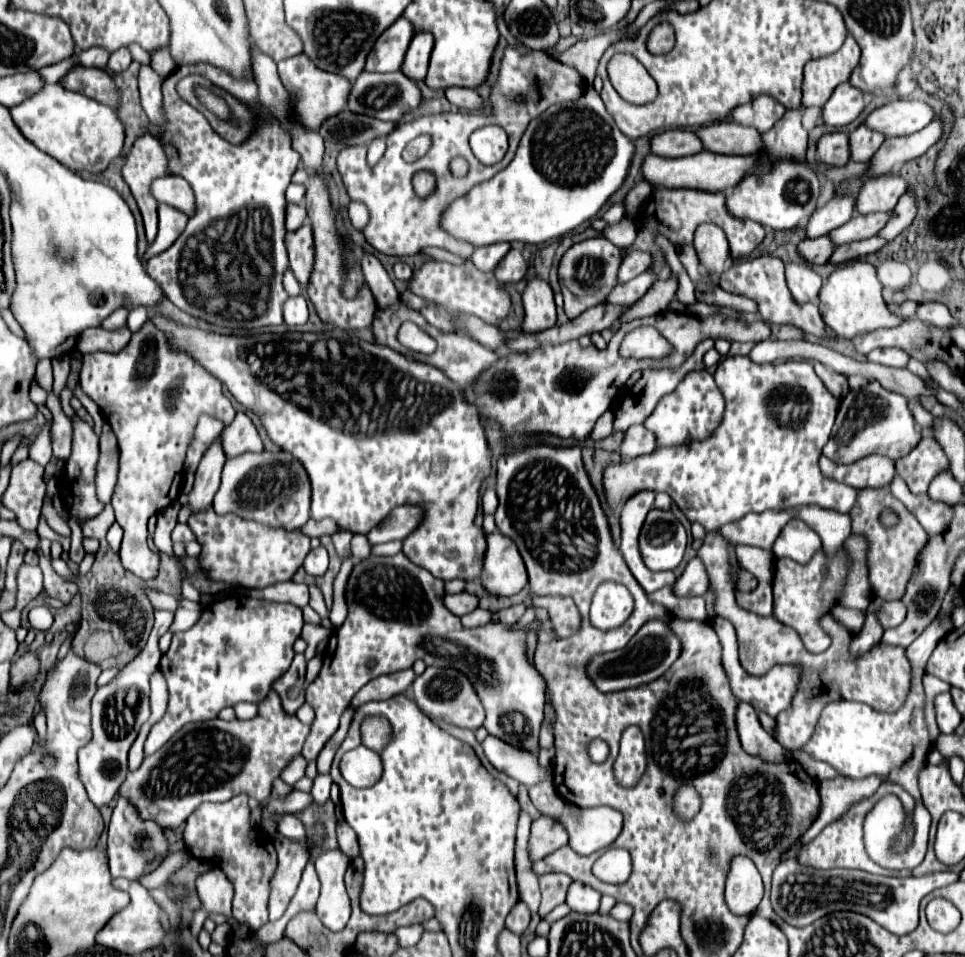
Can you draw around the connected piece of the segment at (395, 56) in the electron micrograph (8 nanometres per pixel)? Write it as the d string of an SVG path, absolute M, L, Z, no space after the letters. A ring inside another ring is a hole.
M400 17L380 39L376 41L374 49L368 55L366 61L366 71L378 71L378 73L390 73L390 71L400 71L404 63L406 49L414 37L414 27L412 21L406 17Z

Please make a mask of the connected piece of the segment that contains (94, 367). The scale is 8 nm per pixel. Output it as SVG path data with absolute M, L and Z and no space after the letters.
M146 321L120 353L86 353L80 371L82 391L100 407L110 423L120 451L120 471L112 507L124 529L120 559L124 569L152 581L158 577L160 555L148 547L148 519L176 501L182 485L184 455L200 413L214 415L226 425L236 411L222 395L222 385L188 355L172 353L164 335Z

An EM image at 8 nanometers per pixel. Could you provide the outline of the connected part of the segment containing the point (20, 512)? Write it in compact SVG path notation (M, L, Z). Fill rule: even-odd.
M32 459L22 461L12 469L10 485L2 497L4 507L16 513L20 527L34 531L38 525L42 501L44 501L44 469Z

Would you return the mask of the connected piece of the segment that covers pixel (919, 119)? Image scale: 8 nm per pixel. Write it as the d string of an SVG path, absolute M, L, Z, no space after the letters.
M892 101L874 109L866 125L886 137L902 137L924 129L932 119L934 109L924 101Z

